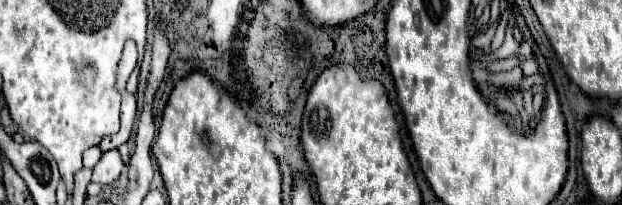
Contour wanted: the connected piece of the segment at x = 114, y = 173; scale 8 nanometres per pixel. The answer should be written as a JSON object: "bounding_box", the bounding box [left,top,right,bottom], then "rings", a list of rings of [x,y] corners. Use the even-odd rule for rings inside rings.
{"bounding_box":[92,150,124,186],"rings":[[[110,150],[104,152],[100,162],[94,166],[94,174],[92,174],[92,182],[98,182],[102,186],[112,184],[114,180],[120,178],[120,172],[124,170],[124,162],[120,158],[118,150]]]}

